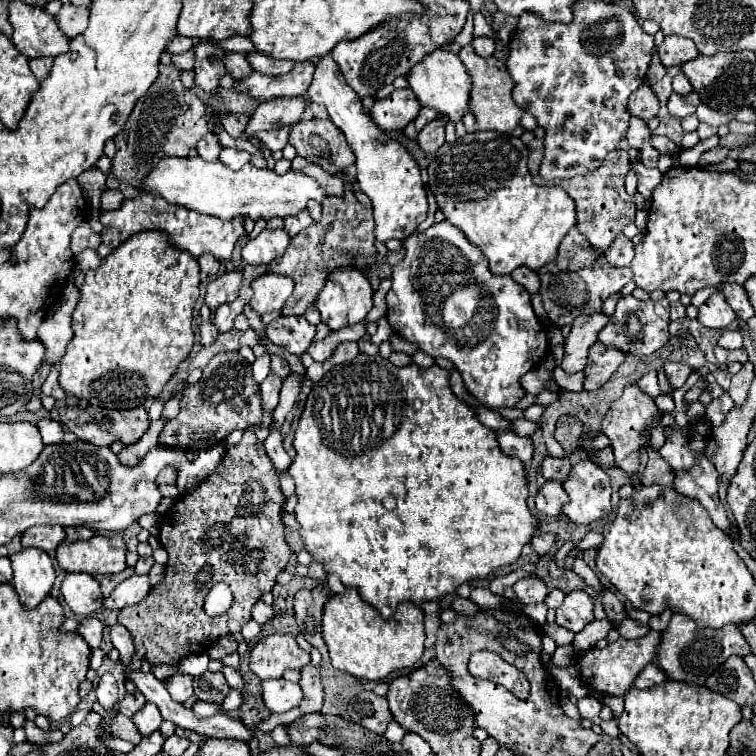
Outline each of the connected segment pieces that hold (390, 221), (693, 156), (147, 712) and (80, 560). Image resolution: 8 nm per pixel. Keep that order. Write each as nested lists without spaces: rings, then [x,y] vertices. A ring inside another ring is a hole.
[[[324,55],[316,63],[316,71],[306,91],[306,97],[312,103],[324,105],[328,109],[330,119],[346,135],[346,141],[356,155],[356,169],[358,169],[356,179],[360,183],[362,193],[372,201],[376,239],[386,243],[388,239],[406,239],[408,235],[412,235],[416,227],[426,219],[426,211],[428,211],[420,169],[404,145],[386,137],[386,133],[380,131],[372,123],[372,119],[368,119],[368,115],[364,115],[362,101],[358,99],[358,95],[354,95],[354,91],[344,81],[332,55]]]
[[[714,135],[714,137],[710,137],[710,139],[706,139],[706,141],[700,141],[696,147],[692,147],[692,149],[684,149],[682,153],[680,153],[680,157],[678,157],[678,161],[682,163],[682,165],[696,165],[698,163],[698,159],[700,159],[700,155],[704,153],[704,151],[708,151],[708,149],[714,149],[716,145],[718,145],[718,135]]]
[[[146,703],[134,717],[132,717],[136,729],[140,731],[140,735],[150,735],[154,731],[158,731],[158,727],[162,725],[162,715],[158,715],[158,707],[154,707],[154,703]]]
[[[94,535],[88,541],[60,543],[56,549],[58,565],[64,571],[88,573],[94,577],[120,573],[126,569],[126,543],[120,535]]]

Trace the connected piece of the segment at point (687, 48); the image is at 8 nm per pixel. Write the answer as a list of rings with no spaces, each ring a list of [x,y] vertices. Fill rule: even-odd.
[[[670,35],[670,37],[664,37],[664,43],[658,47],[658,55],[664,67],[672,67],[672,65],[682,67],[684,63],[698,57],[698,49],[694,47],[694,41],[686,37]]]

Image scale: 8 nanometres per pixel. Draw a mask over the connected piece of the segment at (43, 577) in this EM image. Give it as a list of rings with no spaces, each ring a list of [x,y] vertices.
[[[22,549],[12,555],[14,589],[26,611],[38,607],[48,595],[56,579],[52,559],[38,549]]]

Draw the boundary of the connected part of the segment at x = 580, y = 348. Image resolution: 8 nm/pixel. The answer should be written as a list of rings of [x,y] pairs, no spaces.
[[[604,313],[586,315],[582,319],[576,319],[568,339],[564,341],[564,357],[562,357],[560,367],[566,373],[578,373],[584,369],[586,359],[588,359],[588,347],[592,347],[592,343],[598,337],[598,331],[608,321],[610,319]]]

